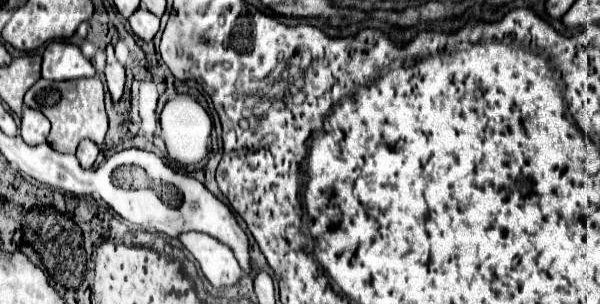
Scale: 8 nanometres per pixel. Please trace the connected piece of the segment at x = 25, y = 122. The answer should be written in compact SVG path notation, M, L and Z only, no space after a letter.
M24 107L22 113L22 125L20 125L20 135L28 145L40 145L46 143L50 131L48 119L40 111L32 111L30 107Z

